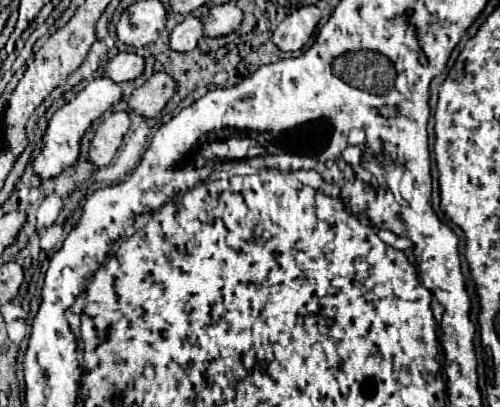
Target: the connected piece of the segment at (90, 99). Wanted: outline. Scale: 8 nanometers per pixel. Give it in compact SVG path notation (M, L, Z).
M99 77L99 79L93 79L81 93L77 93L75 99L71 99L67 105L63 105L59 111L55 111L55 115L49 119L49 127L47 127L47 133L43 139L45 147L41 149L41 153L33 161L35 173L41 179L51 179L51 177L59 177L63 171L77 165L79 153L81 153L81 139L83 139L85 131L113 103L121 101L121 97L123 97L123 91L115 81L111 81L109 77Z

